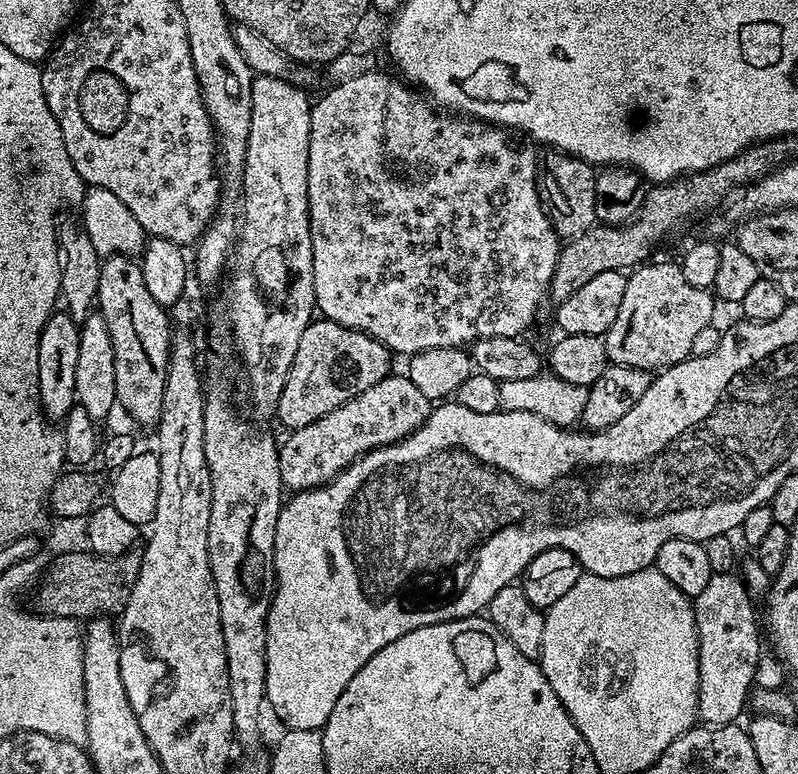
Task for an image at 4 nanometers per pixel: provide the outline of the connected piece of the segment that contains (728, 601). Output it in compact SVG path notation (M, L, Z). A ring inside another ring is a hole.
M717 571L712 575L710 582L706 582L706 587L702 589L702 594L695 596L692 606L698 634L698 716L708 726L734 724L741 719L739 716L743 714L744 706L746 710L750 693L757 683L756 667L760 664L762 628L756 625L756 608L752 605L754 596L743 579L735 571L732 572Z

